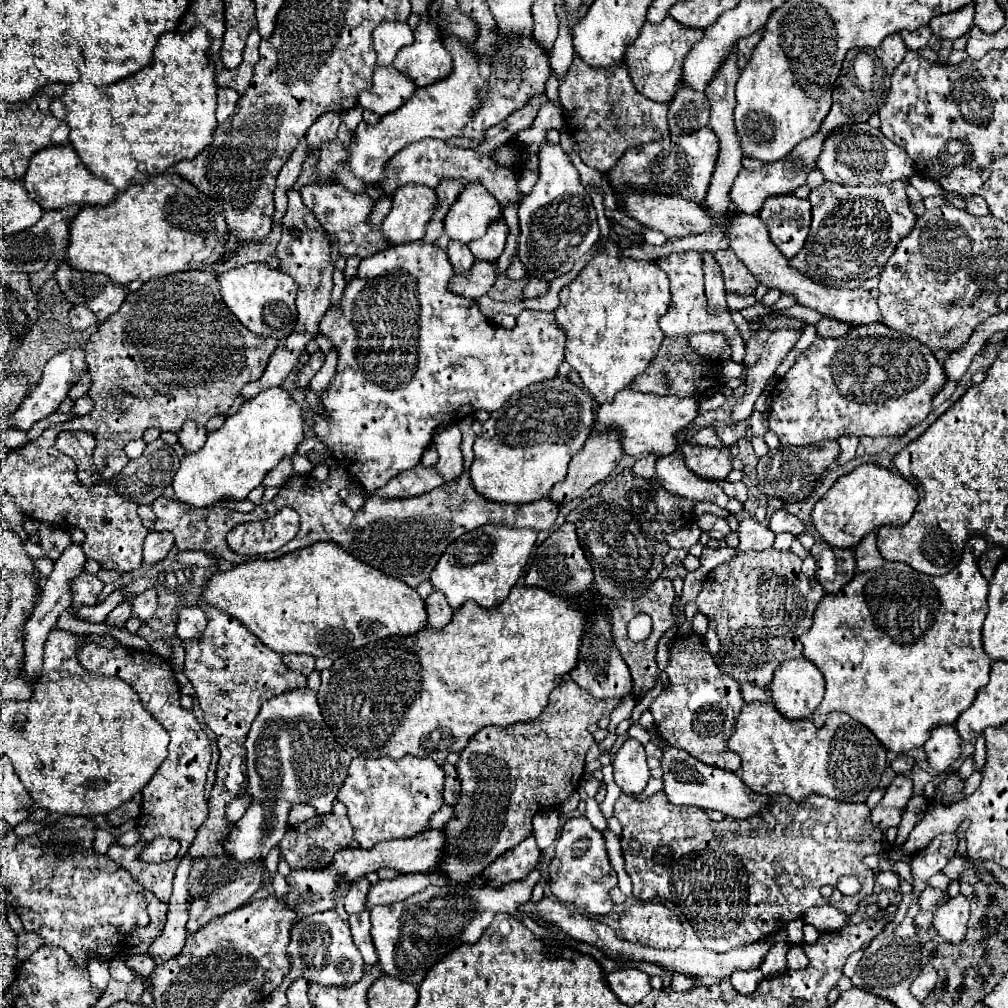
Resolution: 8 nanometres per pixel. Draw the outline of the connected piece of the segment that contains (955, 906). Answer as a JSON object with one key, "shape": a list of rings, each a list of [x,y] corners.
{"shape":[[[958,894],[956,898],[948,898],[938,910],[934,910],[934,928],[936,932],[950,944],[960,944],[966,938],[966,924],[970,916],[968,900]]]}

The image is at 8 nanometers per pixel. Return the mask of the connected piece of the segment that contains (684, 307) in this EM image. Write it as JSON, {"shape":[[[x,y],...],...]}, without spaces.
{"shape":[[[684,252],[684,254],[670,254],[666,258],[656,260],[658,266],[668,274],[670,281],[670,294],[672,294],[672,302],[668,312],[660,318],[660,328],[666,336],[690,336],[696,332],[728,332],[728,336],[732,336],[732,352],[736,352],[736,362],[744,364],[744,342],[738,336],[734,322],[730,318],[730,314],[726,312],[724,316],[708,316],[708,312],[704,312],[706,308],[706,296],[704,296],[704,258],[700,252]]]}

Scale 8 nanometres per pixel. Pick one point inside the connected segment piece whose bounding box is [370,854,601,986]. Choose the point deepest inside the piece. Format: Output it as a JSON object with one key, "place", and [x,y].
{"place":[410,937]}

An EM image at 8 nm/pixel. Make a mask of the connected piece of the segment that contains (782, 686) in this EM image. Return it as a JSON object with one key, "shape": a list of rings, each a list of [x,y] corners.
{"shape":[[[804,656],[792,658],[776,668],[770,690],[772,702],[784,718],[810,718],[824,696],[824,676]]]}

